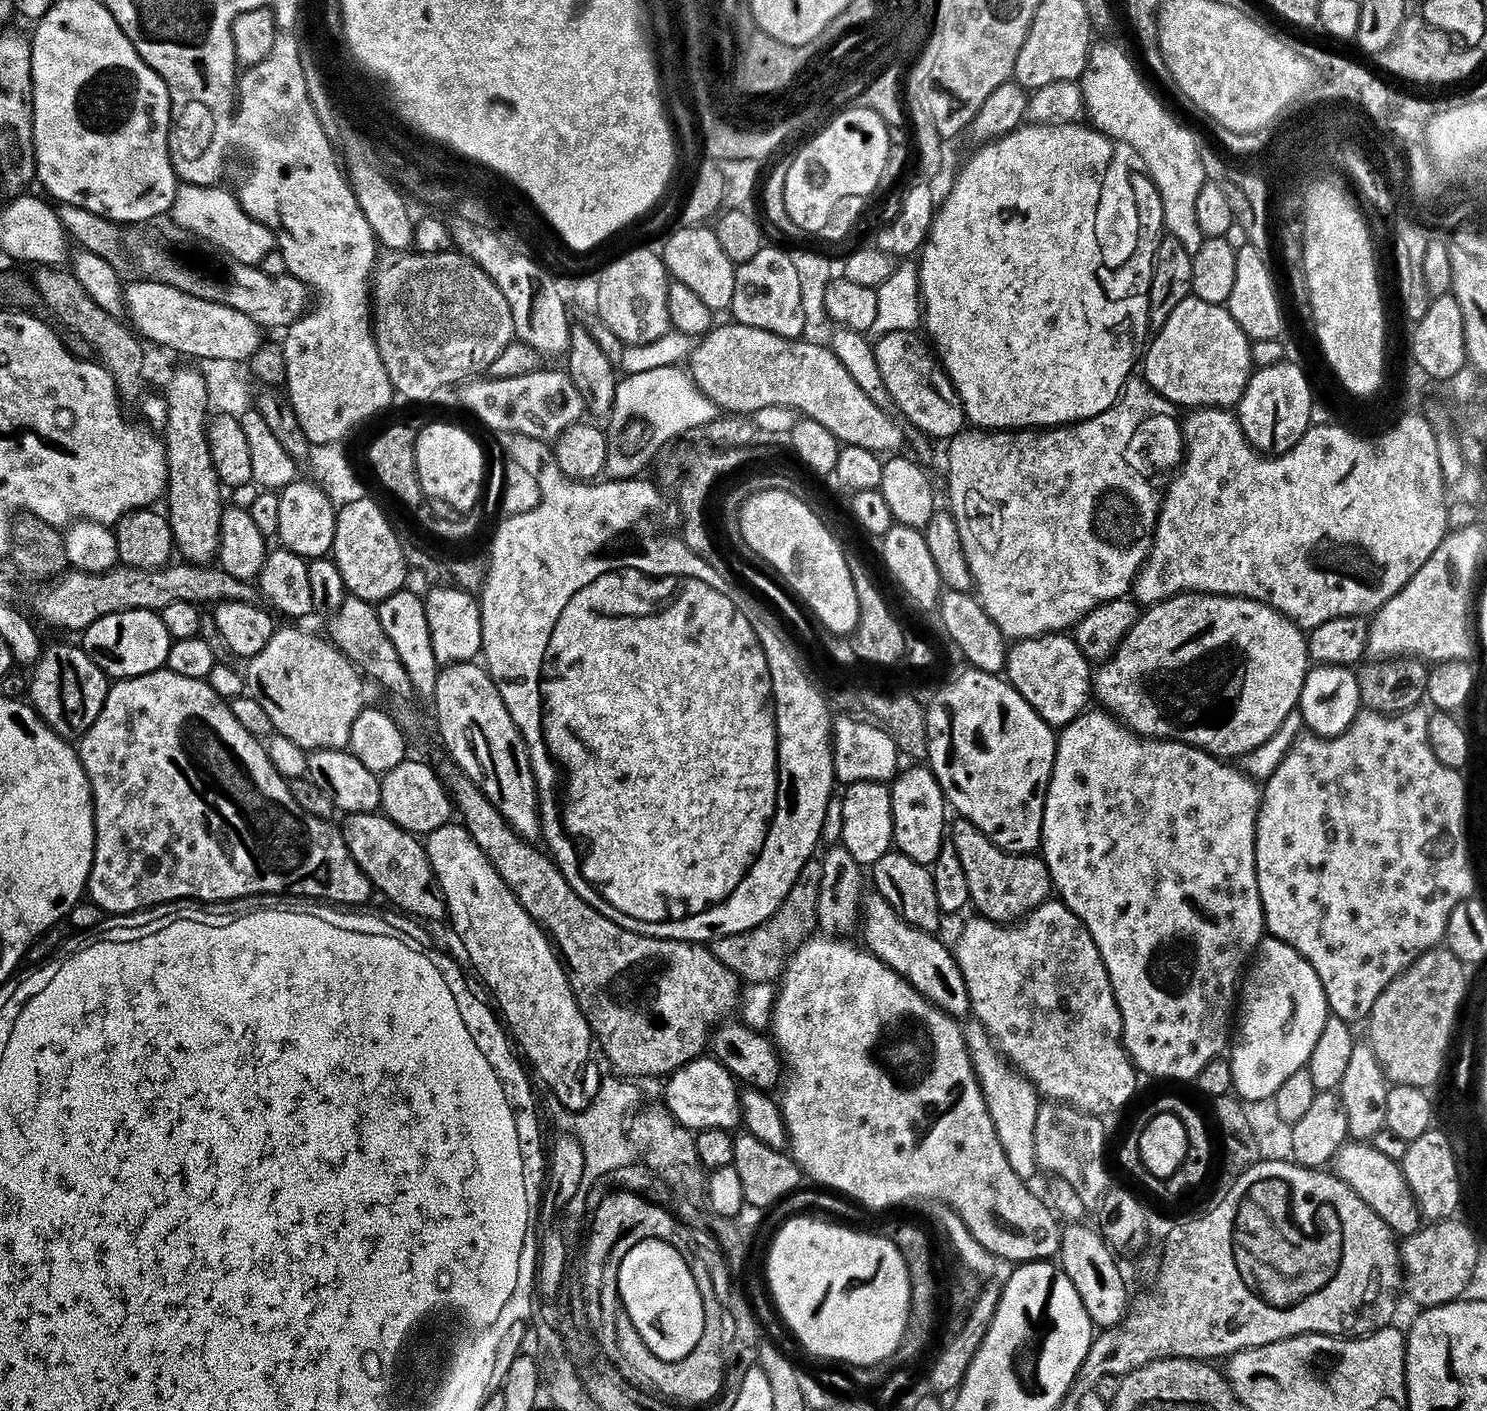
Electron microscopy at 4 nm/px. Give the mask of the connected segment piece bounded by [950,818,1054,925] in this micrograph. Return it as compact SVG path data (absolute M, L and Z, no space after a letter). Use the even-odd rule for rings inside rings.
M960 818L951 825L950 845L957 851L969 882L971 903L986 920L1009 925L1024 919L1028 913L1047 904L1053 895L1052 875L1046 862L1036 854L1017 854L1002 850L978 826Z

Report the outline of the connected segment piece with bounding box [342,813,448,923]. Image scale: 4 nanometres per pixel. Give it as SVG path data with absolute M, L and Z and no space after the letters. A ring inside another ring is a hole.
M368 813L366 815L352 815L345 819L345 824L342 824L342 831L344 833L344 840L347 842L347 848L350 850L352 857L359 863L360 869L367 874L368 880L371 881L373 887L380 893L384 892L385 896L394 904L399 911L405 912L407 915L422 917L424 920L429 920L432 923L439 923L445 921L448 916L448 903L445 901L445 895L442 894L442 888L434 874L433 867L430 866L430 860L427 852L427 847L420 841L420 843L408 832L402 830L391 817L381 813Z

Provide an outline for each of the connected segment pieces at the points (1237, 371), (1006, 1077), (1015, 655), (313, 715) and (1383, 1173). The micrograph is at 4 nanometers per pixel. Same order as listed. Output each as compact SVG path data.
M1190 298L1182 302L1167 320L1159 325L1160 333L1155 333L1154 339L1147 345L1146 355L1142 360L1143 379L1149 389L1160 396L1165 396L1172 404L1181 404L1187 410L1197 408L1223 408L1232 410L1239 405L1244 392L1252 380L1254 365L1252 365L1253 341L1249 340L1242 326L1228 313L1227 307L1202 302Z
M979 1022L967 1025L966 1039L976 1077L982 1086L986 1106L990 1110L990 1118L994 1118L994 1130L998 1130L998 1142L1002 1142L1002 1150L1006 1150L1006 1158L1010 1161L1014 1174L1018 1174L1018 1178L1026 1182L1032 1182L1036 1172L1041 1171L1035 1152L1035 1126L1042 1105L1042 1097L1034 1085L1008 1063L1004 1053L993 1044L992 1037Z
M1068 634L1040 636L1036 640L1013 643L1008 649L1008 683L1056 730L1063 730L1084 715L1089 707L1088 699L1091 701L1094 696L1093 665L1084 656L1079 643L1070 637Z
M281 627L273 634L266 650L247 661L248 670L246 669L247 691L251 695L260 696L260 708L268 715L269 722L277 728L275 731L308 754L322 750L347 749L354 724L366 707L366 680L360 669L336 649L331 639L321 636L303 632L300 628Z
M1368 1142L1345 1144L1334 1159L1335 1175L1346 1181L1354 1194L1358 1194L1358 1198L1362 1198L1362 1202L1366 1202L1366 1206L1370 1206L1370 1210L1374 1210L1374 1214L1378 1214L1378 1218L1382 1218L1382 1222L1386 1222L1386 1226L1390 1226L1397 1237L1413 1236L1422 1227L1422 1217L1420 1207L1404 1177L1403 1167L1397 1161L1395 1164L1386 1153L1372 1147L1376 1146Z

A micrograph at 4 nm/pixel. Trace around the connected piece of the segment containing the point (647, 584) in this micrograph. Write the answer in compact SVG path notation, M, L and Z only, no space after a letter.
M620 572L608 576L609 609L603 604L602 593L592 592L588 600L587 595L581 594L564 608L562 618L556 623L552 644L544 660L544 737L566 777L568 797L565 795L562 800L564 826L582 849L584 872L587 876L612 876L612 880L600 880L600 884L612 888L616 896L620 896L620 880L624 880L624 888L628 888L628 900L624 900L624 904L636 912L640 924L678 922L685 917L694 918L694 914L702 914L730 898L756 863L772 829L780 789L780 738L776 735L770 662L746 614L738 610L726 594L718 594L714 586L706 586L706 582L694 578L680 578L675 583L636 578L628 592L628 580L623 576L625 573Z

